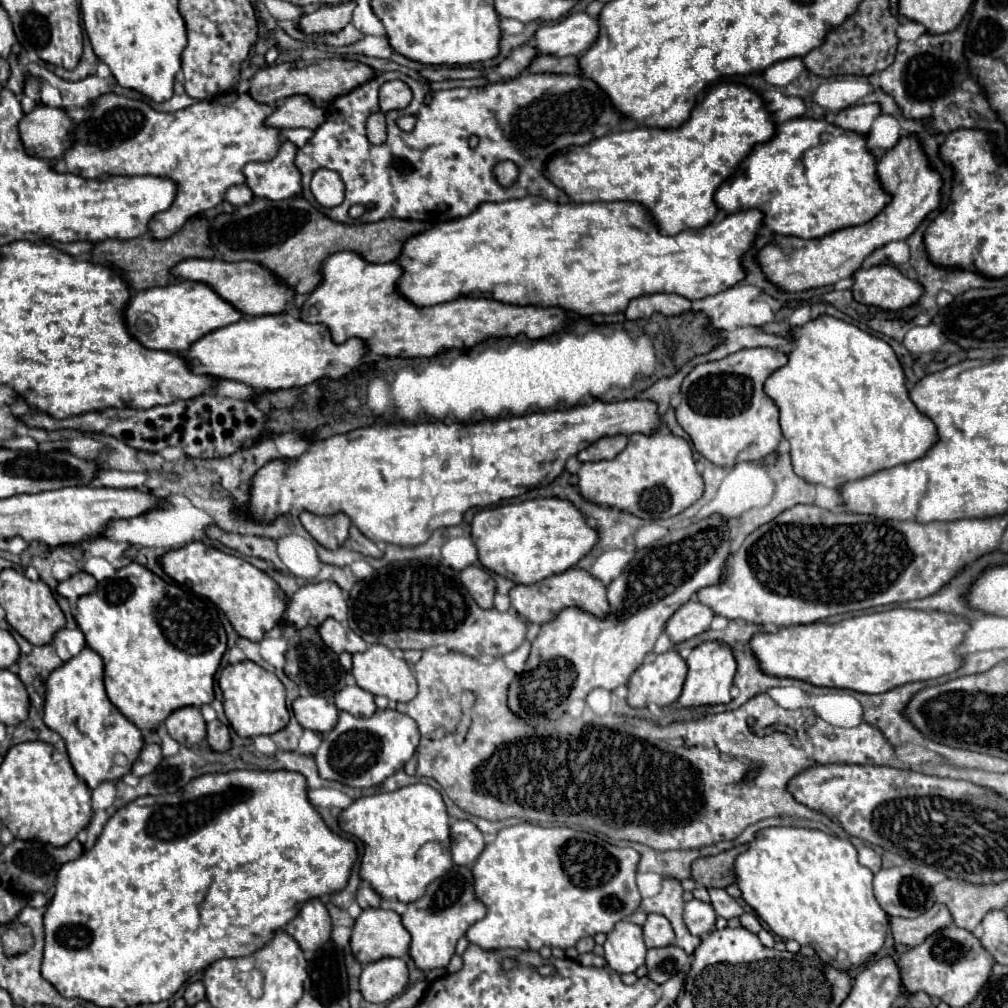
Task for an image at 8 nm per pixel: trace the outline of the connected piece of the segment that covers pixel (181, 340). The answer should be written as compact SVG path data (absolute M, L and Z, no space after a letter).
M176 282L164 288L150 288L142 292L134 292L128 308L126 308L126 322L130 332L146 346L152 350L170 350L184 354L200 336L206 336L208 332L216 328L224 328L228 324L234 324L236 320L242 320L240 312L232 308L226 300L220 300L208 284L200 282Z

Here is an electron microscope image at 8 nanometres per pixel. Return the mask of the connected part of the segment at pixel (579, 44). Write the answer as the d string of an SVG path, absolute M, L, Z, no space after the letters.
M586 12L568 14L566 20L544 24L536 36L534 46L538 48L538 54L550 54L550 56L578 56L584 54L594 42L596 42L596 16L590 16Z

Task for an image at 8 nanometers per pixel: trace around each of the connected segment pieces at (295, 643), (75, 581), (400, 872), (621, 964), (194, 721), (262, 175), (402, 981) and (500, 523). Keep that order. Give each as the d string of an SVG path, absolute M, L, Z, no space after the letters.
M306 626L300 630L294 630L288 636L288 652L286 652L286 668L284 668L286 676L292 678L300 688L308 688L308 692L322 696L322 698L330 698L334 696L338 690L342 690L346 686L346 672L342 670L340 662L338 662L338 654L330 652L324 642L320 640L320 634L316 628Z
M80 570L80 572L72 574L70 578L58 582L56 592L58 592L60 596L68 598L70 602L74 602L76 598L80 598L80 596L84 596L84 594L90 594L94 588L96 588L96 578Z
M420 782L394 792L362 796L340 812L338 826L362 842L364 854L358 874L384 900L414 902L424 896L432 880L452 868L446 806L440 792L428 784Z
M620 920L604 942L606 964L618 974L628 974L642 966L644 958L646 946L642 940L642 928L632 922Z
M196 706L174 710L164 720L164 726L168 734L182 746L196 746L206 738L206 722Z
M288 140L280 146L280 152L270 162L250 162L244 166L246 184L250 190L268 200L286 200L288 196L300 196L300 172L294 164L296 146Z
M380 958L364 966L360 990L368 1002L390 1002L408 984L408 966L402 958Z
M534 498L520 504L480 510L472 520L472 540L484 568L516 584L534 584L576 566L598 542L598 532L588 526L584 514L572 502Z

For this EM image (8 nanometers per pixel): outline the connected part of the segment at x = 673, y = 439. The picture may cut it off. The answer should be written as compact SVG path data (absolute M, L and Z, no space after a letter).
M632 434L628 446L612 460L586 462L578 472L580 494L598 504L630 512L638 518L672 518L694 504L704 492L704 480L696 470L692 448L674 434Z

